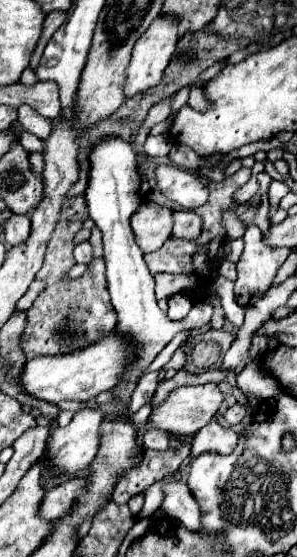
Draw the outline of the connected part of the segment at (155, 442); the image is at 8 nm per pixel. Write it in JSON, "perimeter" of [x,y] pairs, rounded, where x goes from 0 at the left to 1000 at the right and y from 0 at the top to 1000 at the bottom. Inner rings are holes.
{"perimeter":[[[498,772],[485,779],[492,786],[492,804],[512,808],[566,808],[566,779],[539,776],[539,772]]]}

